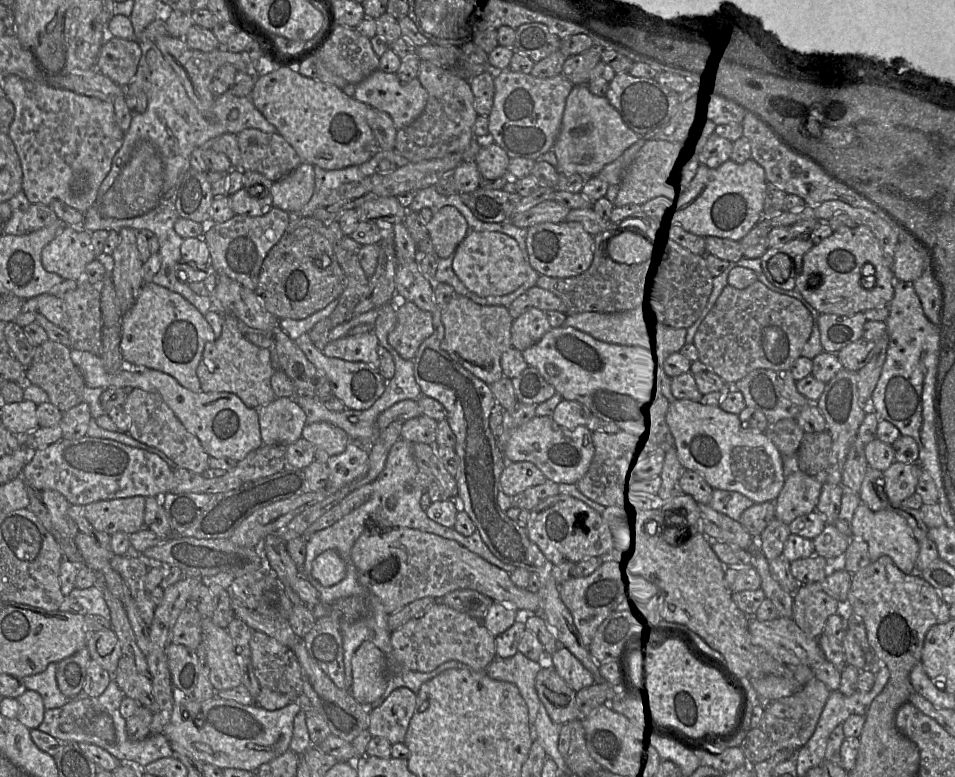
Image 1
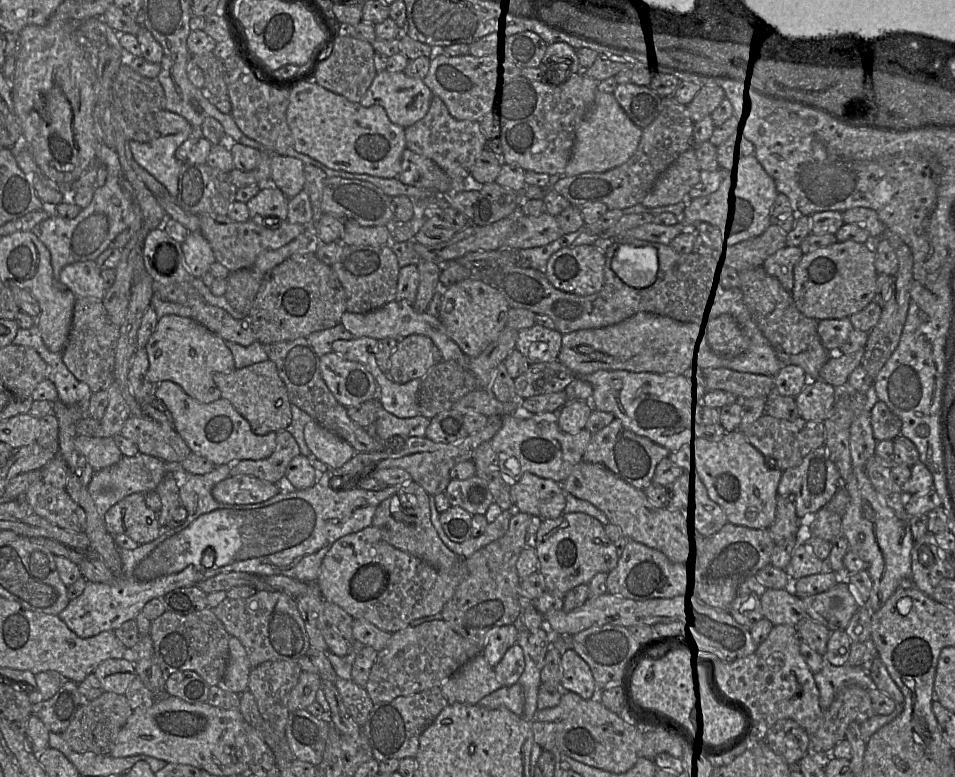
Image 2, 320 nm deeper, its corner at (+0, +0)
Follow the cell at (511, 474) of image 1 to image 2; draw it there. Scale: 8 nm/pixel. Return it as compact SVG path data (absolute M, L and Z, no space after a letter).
M525 472L510 488L515 511L542 520L555 519L564 513L567 494L570 493L564 490L562 483L530 472Z

